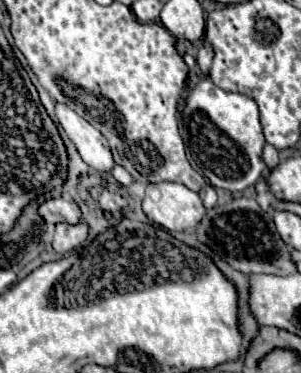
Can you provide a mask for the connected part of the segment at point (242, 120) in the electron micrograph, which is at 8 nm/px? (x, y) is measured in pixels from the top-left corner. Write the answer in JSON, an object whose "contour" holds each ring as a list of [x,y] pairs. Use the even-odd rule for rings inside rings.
{"contour":[[[201,79],[189,91],[187,105],[183,109],[183,125],[189,131],[187,147],[191,157],[213,187],[237,193],[261,179],[265,171],[265,163],[261,159],[265,137],[259,123],[257,103],[251,97],[227,93],[213,81]]]}

